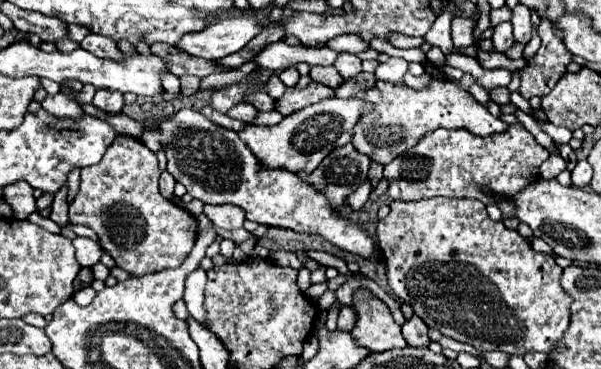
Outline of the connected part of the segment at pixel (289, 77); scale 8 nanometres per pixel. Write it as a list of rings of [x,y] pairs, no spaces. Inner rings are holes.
[[[287,67],[287,69],[283,69],[283,71],[279,73],[279,77],[281,77],[281,81],[283,81],[285,85],[289,85],[289,87],[295,87],[295,85],[299,83],[299,79],[301,79],[297,67]]]

